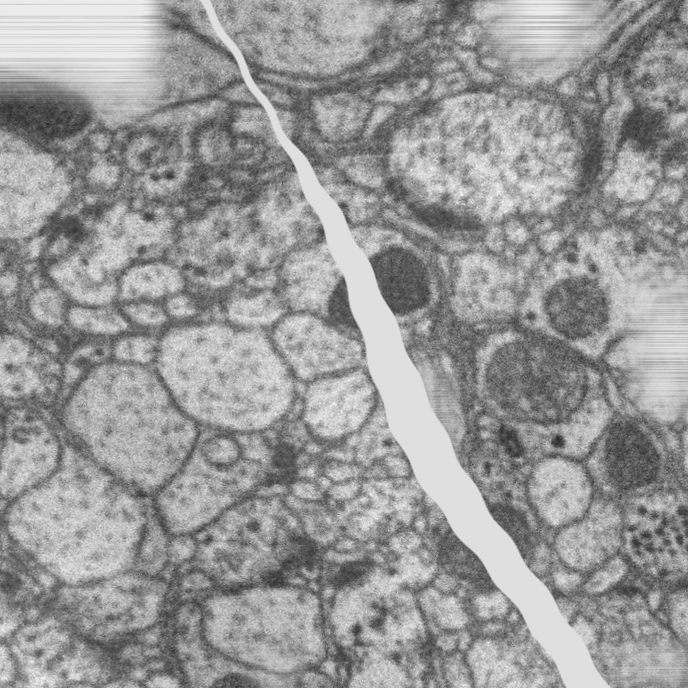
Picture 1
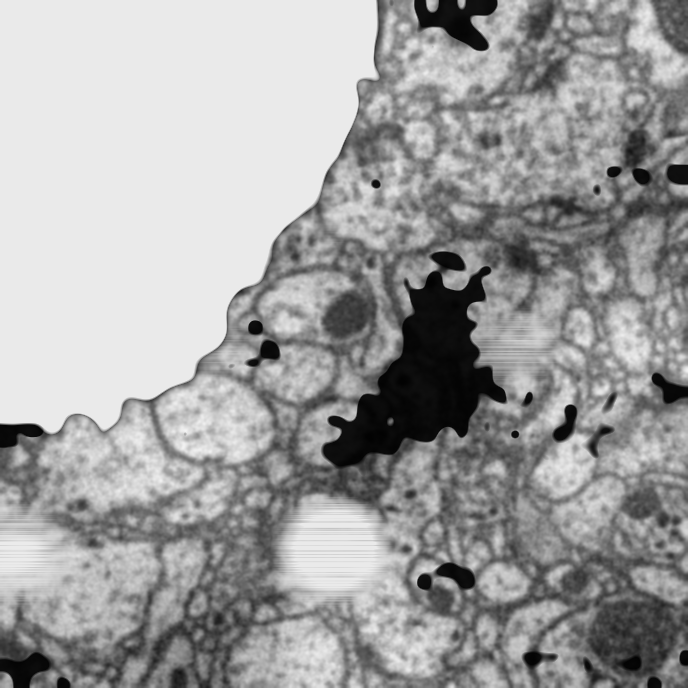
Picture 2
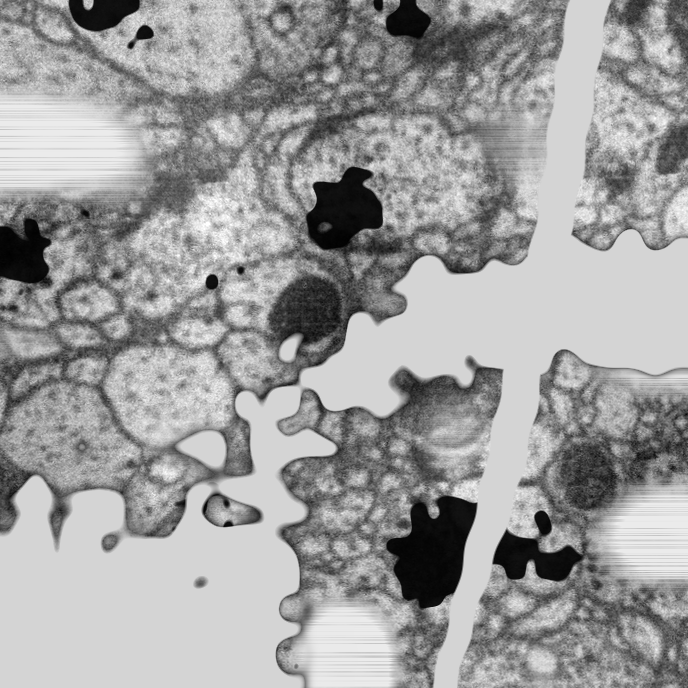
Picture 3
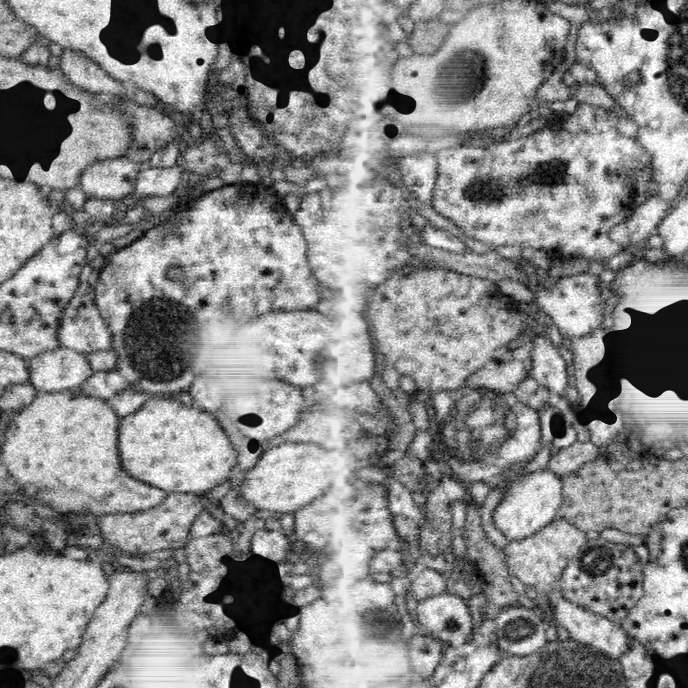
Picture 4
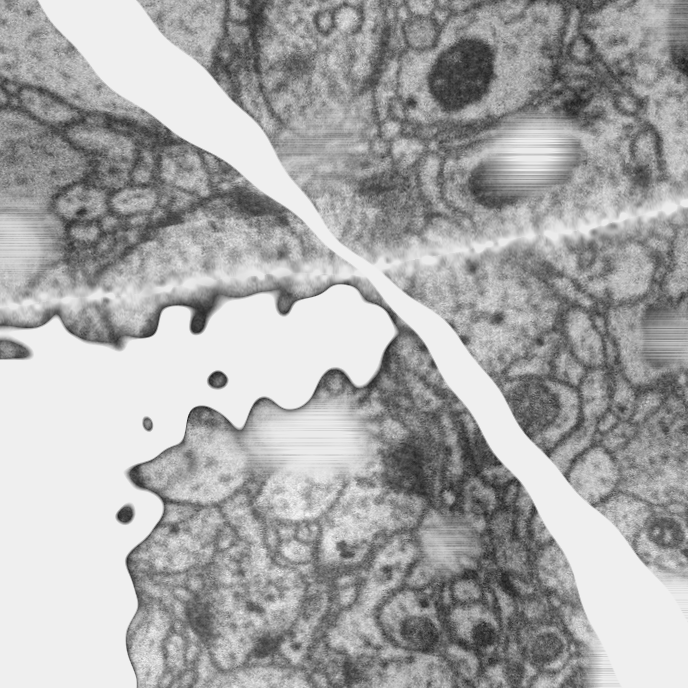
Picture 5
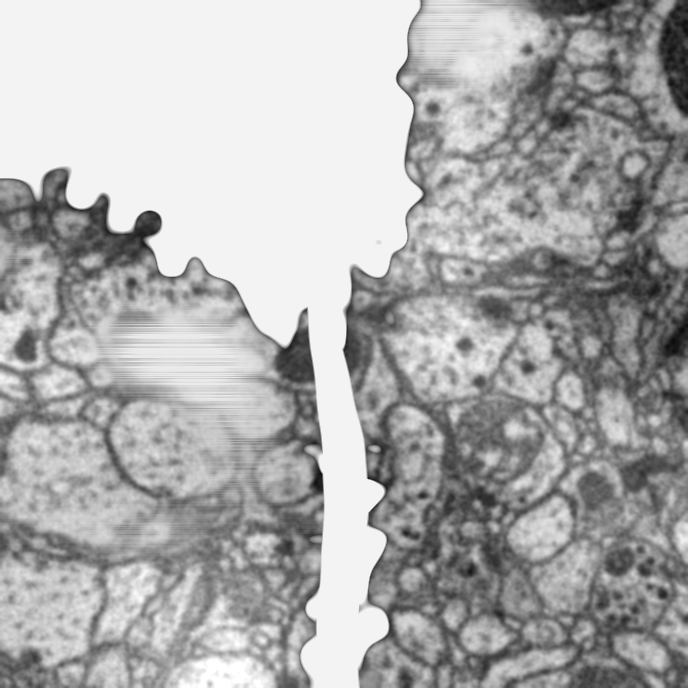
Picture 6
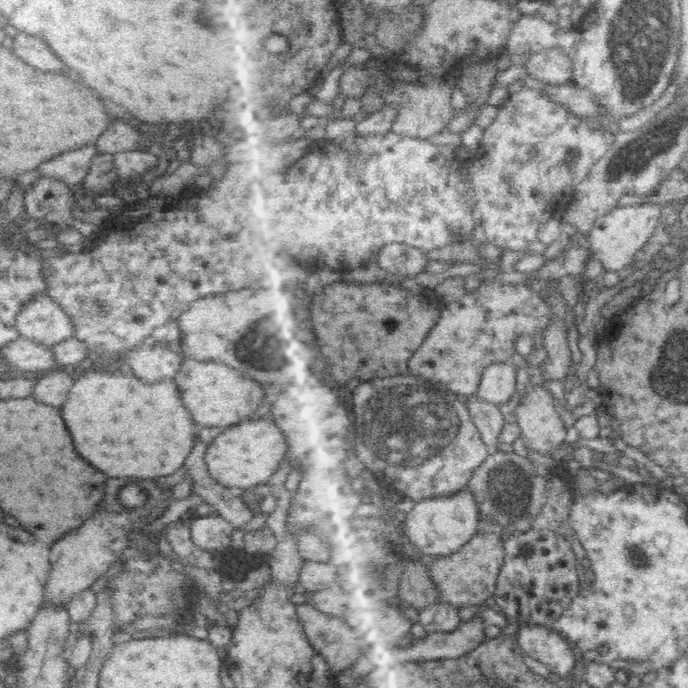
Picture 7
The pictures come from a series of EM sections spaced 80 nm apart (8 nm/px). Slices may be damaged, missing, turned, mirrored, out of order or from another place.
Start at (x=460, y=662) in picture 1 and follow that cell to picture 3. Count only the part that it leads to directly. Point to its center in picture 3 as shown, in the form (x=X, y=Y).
(x=411, y=674)

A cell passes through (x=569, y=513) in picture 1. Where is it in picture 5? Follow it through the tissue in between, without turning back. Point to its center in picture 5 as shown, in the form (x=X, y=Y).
(x=592, y=479)

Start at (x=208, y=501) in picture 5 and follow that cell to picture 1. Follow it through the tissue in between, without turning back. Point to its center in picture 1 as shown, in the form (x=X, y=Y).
(x=232, y=380)

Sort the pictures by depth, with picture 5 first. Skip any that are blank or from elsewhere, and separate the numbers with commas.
5, 4, 2, 6, 7, 3, 1

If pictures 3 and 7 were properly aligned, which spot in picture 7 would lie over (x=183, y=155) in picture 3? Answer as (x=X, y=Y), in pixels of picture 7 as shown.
(x=166, y=185)

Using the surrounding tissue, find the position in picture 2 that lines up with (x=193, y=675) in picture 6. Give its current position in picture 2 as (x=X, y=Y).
(x=260, y=641)

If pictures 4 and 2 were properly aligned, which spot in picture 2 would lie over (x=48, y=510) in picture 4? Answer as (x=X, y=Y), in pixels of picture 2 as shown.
(x=88, y=498)

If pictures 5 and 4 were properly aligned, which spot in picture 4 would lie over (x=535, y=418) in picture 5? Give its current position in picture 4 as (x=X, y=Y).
(x=485, y=430)

